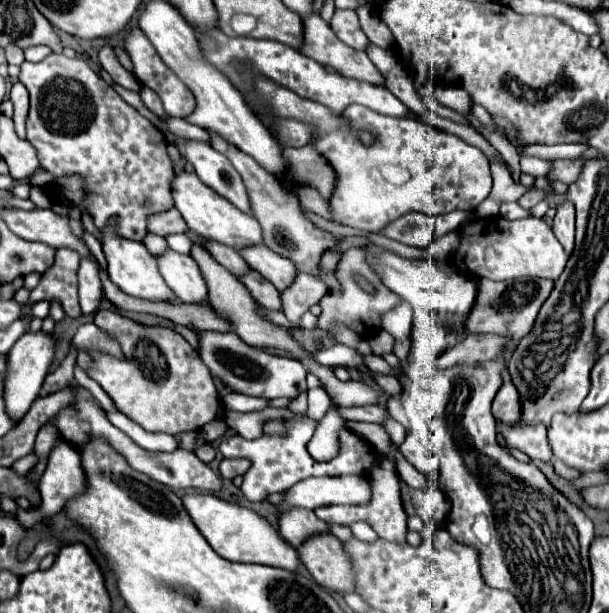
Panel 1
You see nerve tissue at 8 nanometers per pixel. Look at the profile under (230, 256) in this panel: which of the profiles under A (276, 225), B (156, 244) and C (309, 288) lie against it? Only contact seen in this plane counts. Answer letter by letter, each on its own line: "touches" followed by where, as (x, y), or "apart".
A: apart
B: apart
C: apart

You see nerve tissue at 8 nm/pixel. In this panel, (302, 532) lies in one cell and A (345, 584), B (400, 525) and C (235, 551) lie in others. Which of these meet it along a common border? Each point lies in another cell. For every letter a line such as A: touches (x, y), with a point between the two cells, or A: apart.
A: touches (310, 537)
B: touches (319, 518)
C: touches (284, 539)

